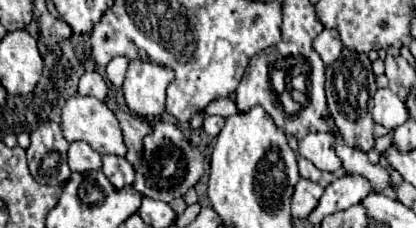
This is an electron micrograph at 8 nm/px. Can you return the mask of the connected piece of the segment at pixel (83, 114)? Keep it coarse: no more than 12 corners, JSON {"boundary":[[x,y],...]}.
{"boundary":[[70,96],[62,108],[68,142],[126,154],[114,112],[98,98]]}

